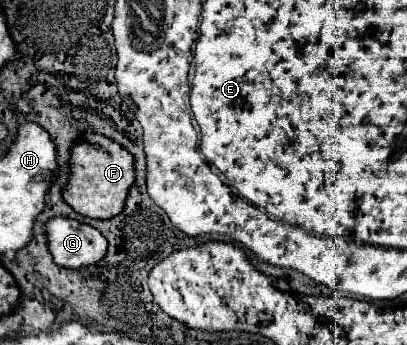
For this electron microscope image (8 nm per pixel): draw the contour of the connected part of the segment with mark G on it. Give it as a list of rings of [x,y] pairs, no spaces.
[[[54,217],[46,225],[48,247],[54,263],[66,269],[82,269],[104,259],[108,251],[108,239],[94,227],[66,219]]]

